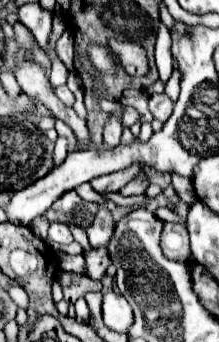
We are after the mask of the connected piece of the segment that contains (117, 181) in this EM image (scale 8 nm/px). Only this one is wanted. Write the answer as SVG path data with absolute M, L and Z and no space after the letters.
M133 164L126 168L126 170L122 170L122 172L112 172L112 174L100 176L100 178L92 180L90 184L94 186L96 192L118 192L124 184L128 184L130 180L134 180L141 170L141 165Z

